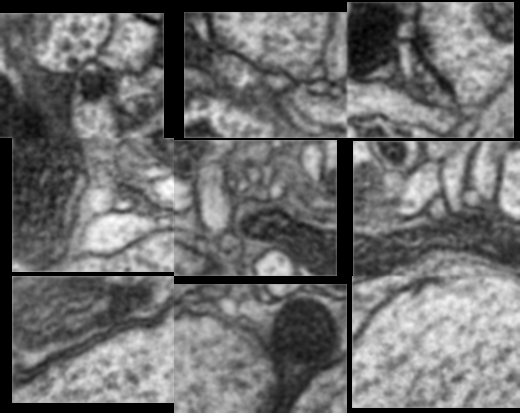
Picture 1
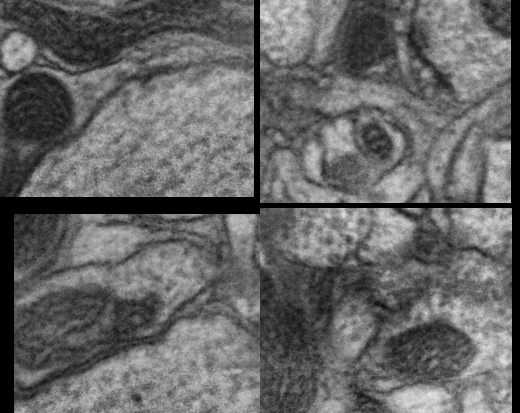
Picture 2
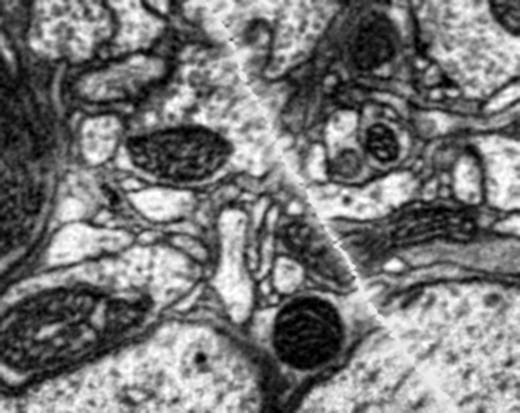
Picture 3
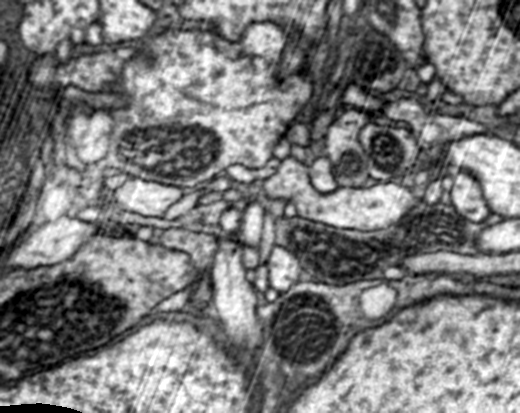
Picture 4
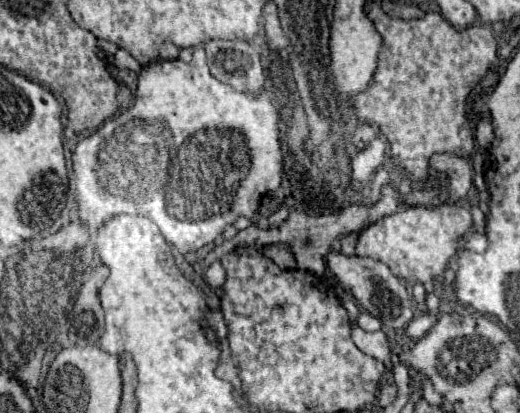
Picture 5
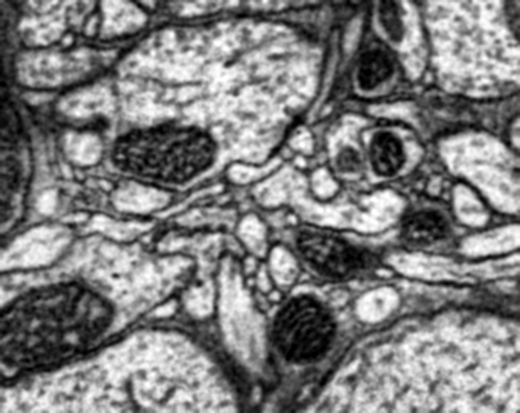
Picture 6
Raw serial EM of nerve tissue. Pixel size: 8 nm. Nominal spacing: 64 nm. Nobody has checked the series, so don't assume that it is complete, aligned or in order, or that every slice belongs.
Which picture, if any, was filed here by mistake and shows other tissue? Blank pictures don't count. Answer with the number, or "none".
5

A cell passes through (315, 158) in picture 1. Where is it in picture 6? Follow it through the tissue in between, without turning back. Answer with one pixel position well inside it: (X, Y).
(325, 187)

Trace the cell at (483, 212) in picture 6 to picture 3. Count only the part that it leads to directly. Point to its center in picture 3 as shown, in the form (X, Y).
(467, 174)

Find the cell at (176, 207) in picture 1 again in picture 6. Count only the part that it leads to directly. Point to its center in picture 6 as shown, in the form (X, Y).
(129, 197)

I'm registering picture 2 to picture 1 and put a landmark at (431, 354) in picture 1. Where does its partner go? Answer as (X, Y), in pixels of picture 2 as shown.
(160, 143)

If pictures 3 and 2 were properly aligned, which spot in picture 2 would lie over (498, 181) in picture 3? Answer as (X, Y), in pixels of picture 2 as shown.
(493, 183)

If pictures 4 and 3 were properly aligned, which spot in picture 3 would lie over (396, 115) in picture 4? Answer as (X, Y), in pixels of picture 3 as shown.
(392, 109)

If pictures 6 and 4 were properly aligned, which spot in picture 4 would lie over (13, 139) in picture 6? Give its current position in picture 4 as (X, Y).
(13, 139)

